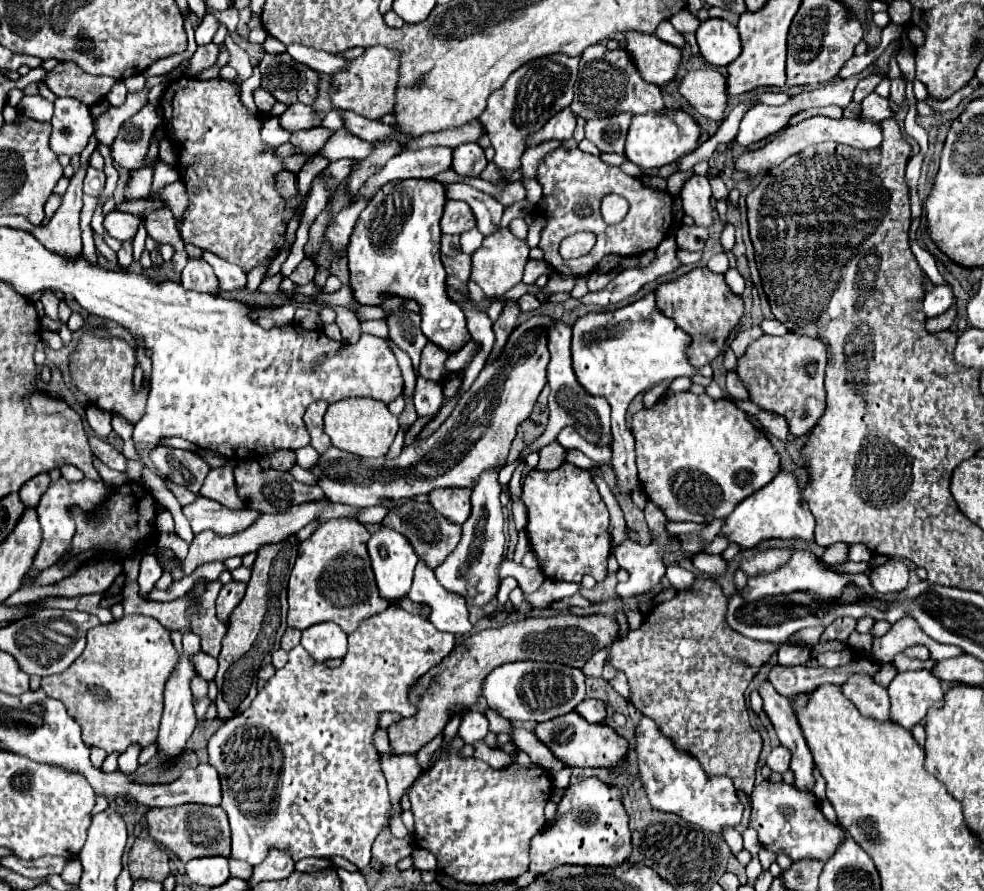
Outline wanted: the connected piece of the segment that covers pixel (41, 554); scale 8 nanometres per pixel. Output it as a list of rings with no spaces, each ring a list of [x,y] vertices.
[[[59,478],[57,482],[51,482],[49,488],[47,488],[45,494],[41,496],[41,502],[37,506],[37,514],[39,514],[39,524],[41,524],[41,532],[43,532],[43,540],[41,540],[41,546],[35,554],[35,560],[33,560],[33,566],[31,570],[27,572],[27,576],[33,576],[37,578],[45,568],[53,566],[55,562],[59,562],[65,552],[69,550],[71,546],[71,540],[75,536],[75,524],[73,524],[73,518],[69,514],[71,508],[81,508],[83,512],[91,512],[95,514],[97,508],[103,506],[103,502],[107,500],[111,492],[111,486],[107,486],[103,480],[89,480],[89,478],[83,478],[79,482],[69,482],[65,478]]]

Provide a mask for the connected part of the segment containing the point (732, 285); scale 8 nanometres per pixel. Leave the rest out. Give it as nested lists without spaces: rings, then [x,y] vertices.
[[[729,268],[729,270],[727,270],[725,282],[729,284],[729,290],[733,290],[733,294],[737,294],[737,296],[743,294],[743,290],[745,290],[745,278],[743,278],[735,268]]]

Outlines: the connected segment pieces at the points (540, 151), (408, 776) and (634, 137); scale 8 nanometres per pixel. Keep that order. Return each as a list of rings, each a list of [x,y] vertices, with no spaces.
[[[555,140],[546,141],[536,147],[527,148],[521,158],[521,164],[523,164],[523,176],[529,176],[529,178],[535,178],[535,170],[537,170],[537,164],[541,163],[541,160],[555,150],[559,145],[555,145]]]
[[[399,754],[399,756],[381,756],[381,766],[389,784],[389,796],[393,804],[393,812],[401,810],[399,800],[403,792],[415,782],[415,778],[421,774],[421,766],[417,762],[415,754]]]
[[[663,110],[661,114],[641,114],[631,120],[629,132],[627,132],[627,142],[625,142],[625,156],[639,168],[661,168],[665,164],[673,164],[677,158],[681,158],[685,152],[693,150],[699,140],[699,124],[683,110],[677,110],[677,120],[675,112]]]

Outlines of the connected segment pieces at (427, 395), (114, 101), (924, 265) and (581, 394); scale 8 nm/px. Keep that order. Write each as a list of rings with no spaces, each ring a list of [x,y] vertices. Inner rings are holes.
[[[417,378],[417,386],[415,386],[415,394],[413,394],[413,404],[419,416],[433,416],[439,412],[441,404],[443,404],[443,396],[441,396],[441,384],[427,380],[427,378]]]
[[[117,80],[110,92],[107,94],[106,99],[109,100],[111,106],[119,107],[125,102],[127,94],[128,91],[123,81]]]
[[[917,218],[911,222],[908,232],[911,250],[915,255],[919,266],[935,285],[947,283],[947,281],[938,271],[935,258],[919,245],[917,239],[917,230],[920,226],[920,223],[920,218]]]
[[[555,320],[555,324],[551,324],[549,328],[547,340],[549,340],[549,352],[551,352],[551,362],[547,366],[547,378],[551,378],[549,424],[547,424],[547,430],[539,436],[539,440],[533,446],[527,446],[523,450],[523,456],[529,452],[539,452],[545,444],[553,442],[563,426],[573,426],[585,440],[607,446],[611,440],[611,424],[609,424],[611,408],[605,398],[589,396],[581,386],[577,386],[577,378],[573,376],[573,366],[571,366],[571,326],[565,324],[563,320]]]

